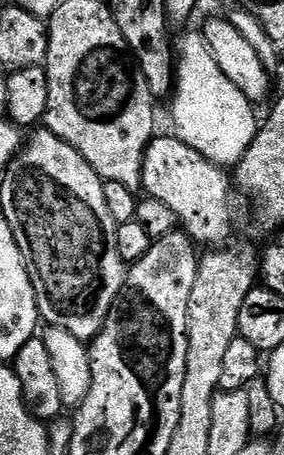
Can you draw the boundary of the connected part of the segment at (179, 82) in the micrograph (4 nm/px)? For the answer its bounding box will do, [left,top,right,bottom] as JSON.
[172,30,259,169]

